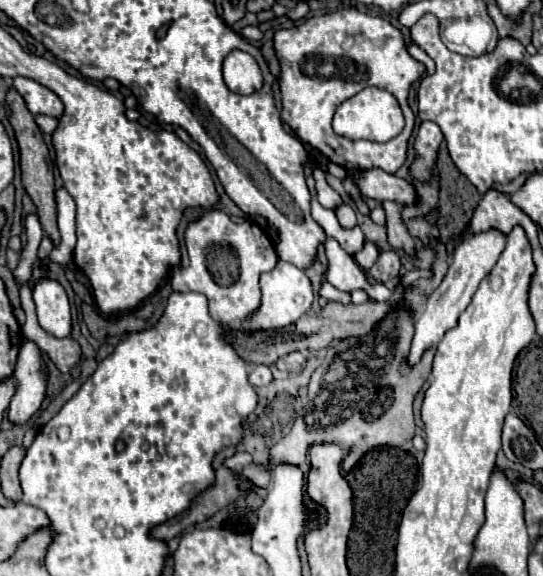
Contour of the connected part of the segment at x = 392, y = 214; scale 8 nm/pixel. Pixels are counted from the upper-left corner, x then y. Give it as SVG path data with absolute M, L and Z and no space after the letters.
M384 202L382 208L386 210L386 230L388 230L388 244L396 250L404 250L408 256L416 256L416 242L408 236L406 226L400 218L400 204Z

